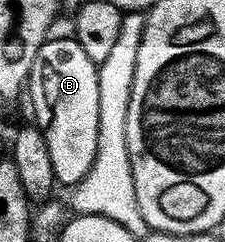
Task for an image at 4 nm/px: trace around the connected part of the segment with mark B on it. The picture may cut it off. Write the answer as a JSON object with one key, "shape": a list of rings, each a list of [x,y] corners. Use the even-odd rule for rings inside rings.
{"shape":[[[50,37],[35,53],[27,96],[33,102],[36,126],[42,128],[53,162],[53,178],[72,189],[87,177],[99,145],[99,77],[98,64],[83,53],[76,38]]]}

